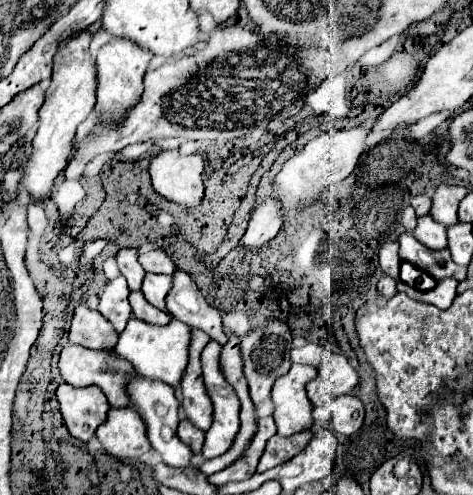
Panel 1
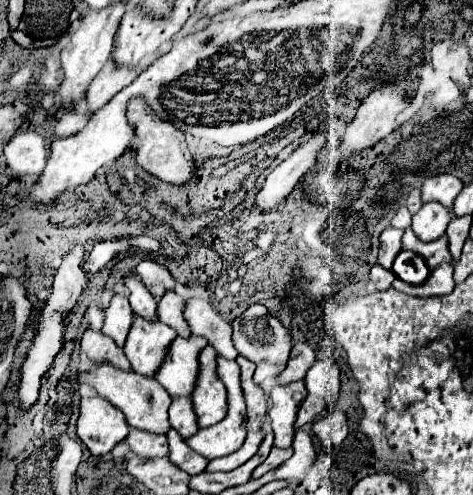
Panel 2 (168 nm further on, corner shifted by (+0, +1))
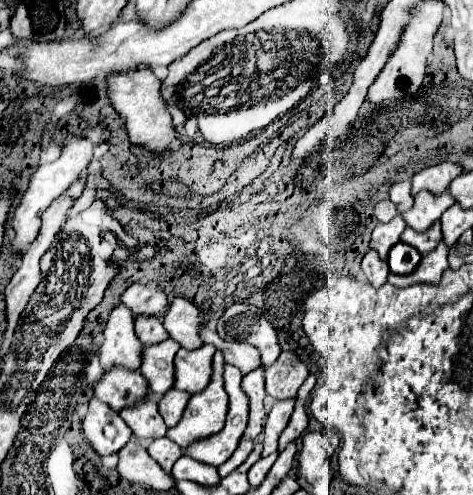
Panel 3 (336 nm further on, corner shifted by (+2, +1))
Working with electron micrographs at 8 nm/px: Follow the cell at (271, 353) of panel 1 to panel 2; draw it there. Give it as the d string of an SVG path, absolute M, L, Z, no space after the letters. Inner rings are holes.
M251 305L243 315L239 315L231 323L231 327L233 327L233 343L239 349L239 353L257 365L253 379L257 381L257 385L267 389L269 385L275 383L277 373L281 373L281 369L285 369L287 365L289 351L291 351L289 331L263 305Z

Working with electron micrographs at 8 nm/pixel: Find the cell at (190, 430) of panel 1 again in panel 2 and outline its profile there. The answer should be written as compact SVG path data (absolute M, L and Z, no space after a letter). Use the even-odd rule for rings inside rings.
M175 397L169 407L169 423L181 437L191 437L199 431L191 397Z

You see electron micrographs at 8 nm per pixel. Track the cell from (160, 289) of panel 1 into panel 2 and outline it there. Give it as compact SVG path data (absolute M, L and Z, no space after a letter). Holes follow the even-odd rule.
M169 291L165 293L165 297L161 297L161 301L157 303L157 315L159 315L159 321L169 325L171 329L177 331L177 335L181 337L189 337L191 331L189 331L189 325L183 317L183 311L185 311L185 301L175 293L175 291Z

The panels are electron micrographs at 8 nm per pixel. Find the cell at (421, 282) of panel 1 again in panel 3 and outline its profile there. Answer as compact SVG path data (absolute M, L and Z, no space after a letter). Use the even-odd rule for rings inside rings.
M405 243L395 245L395 249L391 249L389 259L387 259L391 271L399 275L413 273L419 261L421 261L421 255L417 253L417 249L411 249L411 245L405 245Z

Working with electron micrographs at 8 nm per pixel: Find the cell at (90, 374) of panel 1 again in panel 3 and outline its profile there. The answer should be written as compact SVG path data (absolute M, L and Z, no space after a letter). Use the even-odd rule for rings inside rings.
M151 395L145 397L143 401L137 401L135 405L127 409L121 409L119 415L131 427L135 437L157 439L157 437L165 437L167 433L167 425L163 417L159 417L157 401L153 401Z

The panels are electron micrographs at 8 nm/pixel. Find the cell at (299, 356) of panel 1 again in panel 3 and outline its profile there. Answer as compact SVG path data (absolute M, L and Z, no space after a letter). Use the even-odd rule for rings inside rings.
M283 351L279 359L265 369L265 389L273 399L295 397L303 381L307 379L309 369L297 353Z

